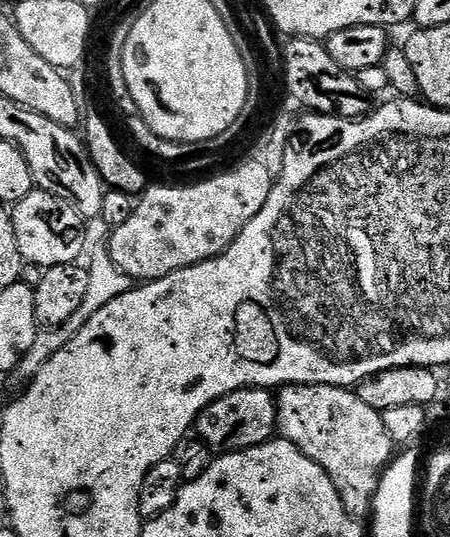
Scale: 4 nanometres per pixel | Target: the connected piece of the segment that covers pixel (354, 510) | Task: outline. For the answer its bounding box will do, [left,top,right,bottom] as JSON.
[274,385,393,518]

